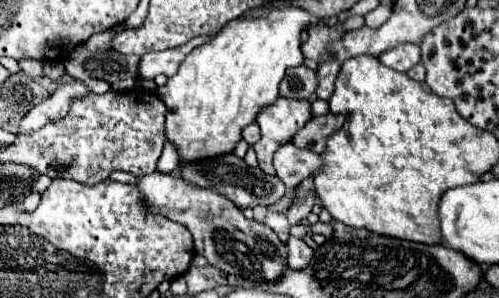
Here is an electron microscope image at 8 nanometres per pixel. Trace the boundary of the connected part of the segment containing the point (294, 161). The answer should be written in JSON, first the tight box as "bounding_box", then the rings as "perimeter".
{"bounding_box":[274,144,322,192],"perimeter":[[[286,144],[274,154],[276,176],[286,184],[288,192],[292,192],[304,178],[312,176],[320,166],[322,166],[320,154],[308,148],[298,148],[294,144]]]}

